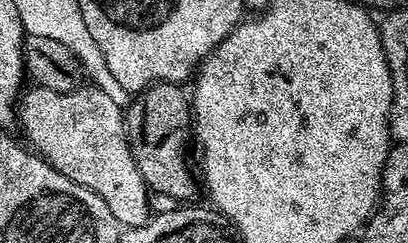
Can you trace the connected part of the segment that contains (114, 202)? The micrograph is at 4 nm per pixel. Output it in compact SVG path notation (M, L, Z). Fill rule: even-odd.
M81 84L69 92L53 92L40 86L29 90L17 103L17 123L30 149L81 188L101 196L120 227L145 224L153 213L147 199L149 191L131 152L124 111L119 111L112 95L90 84Z

